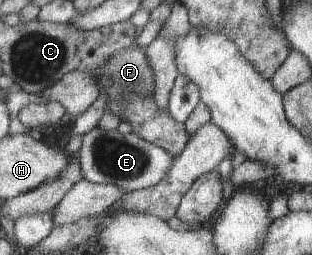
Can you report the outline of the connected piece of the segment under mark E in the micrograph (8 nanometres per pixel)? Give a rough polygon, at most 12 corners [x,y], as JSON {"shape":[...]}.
{"shape":[[97,127],[83,176],[125,192],[156,187],[175,157],[133,131]]}

